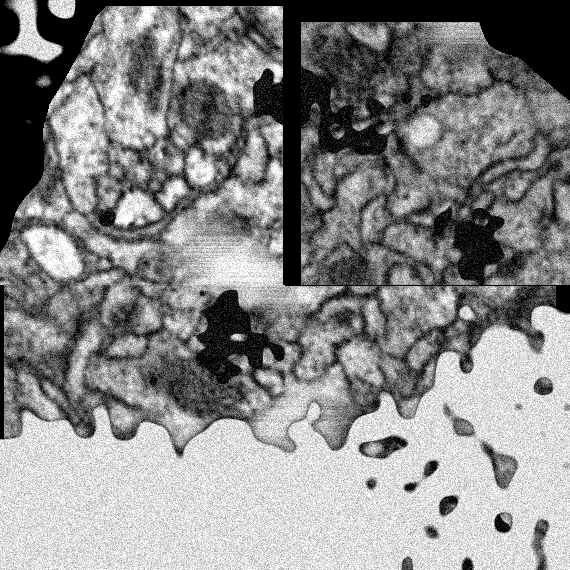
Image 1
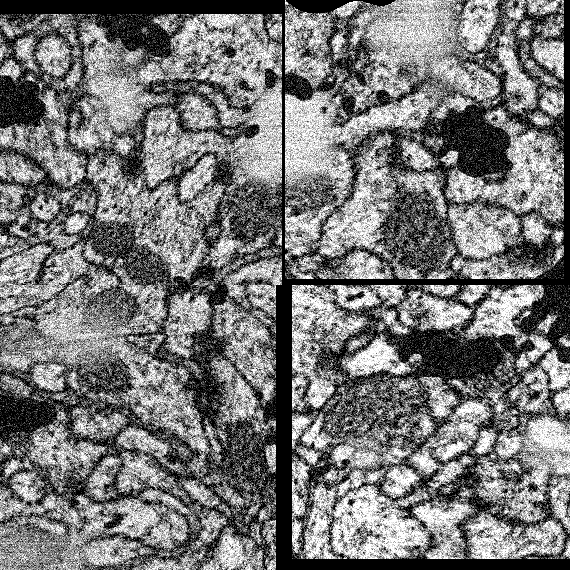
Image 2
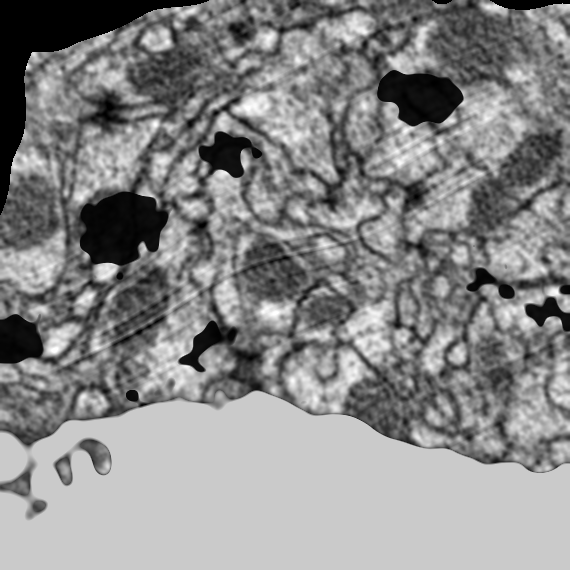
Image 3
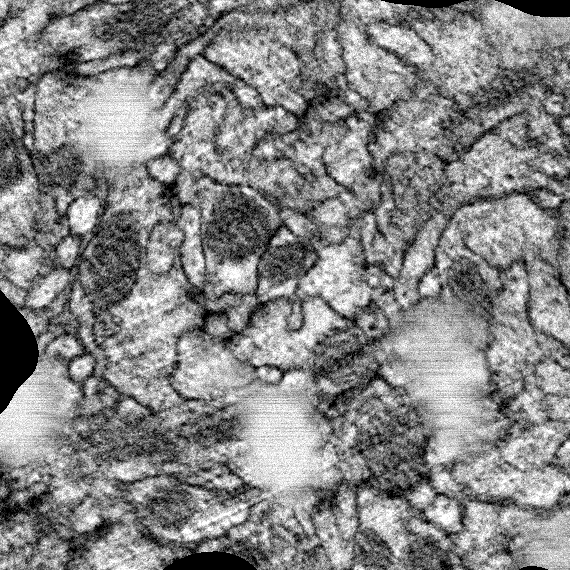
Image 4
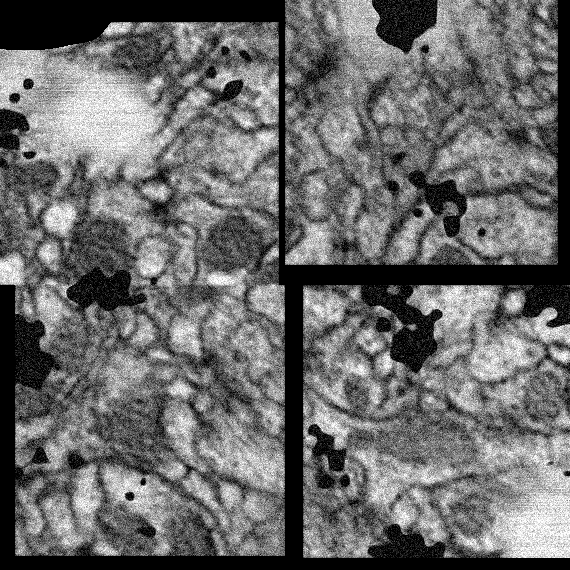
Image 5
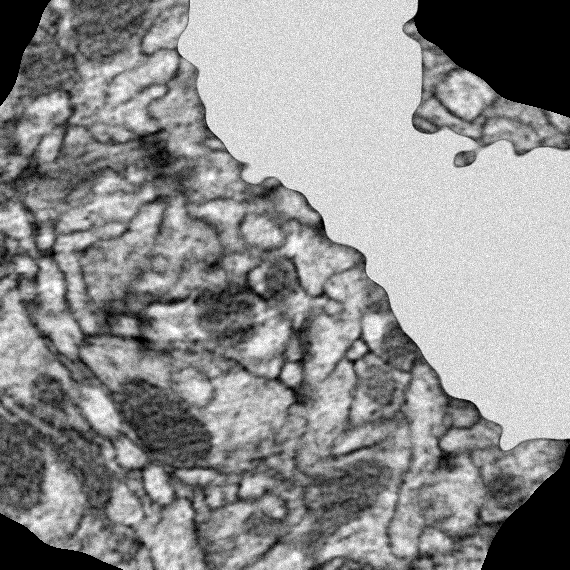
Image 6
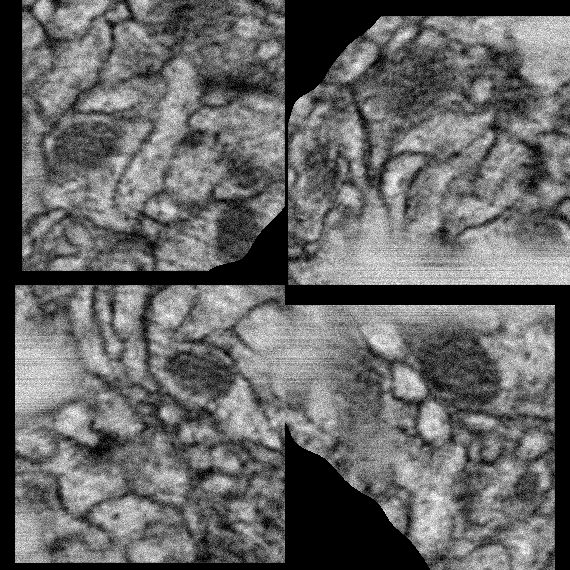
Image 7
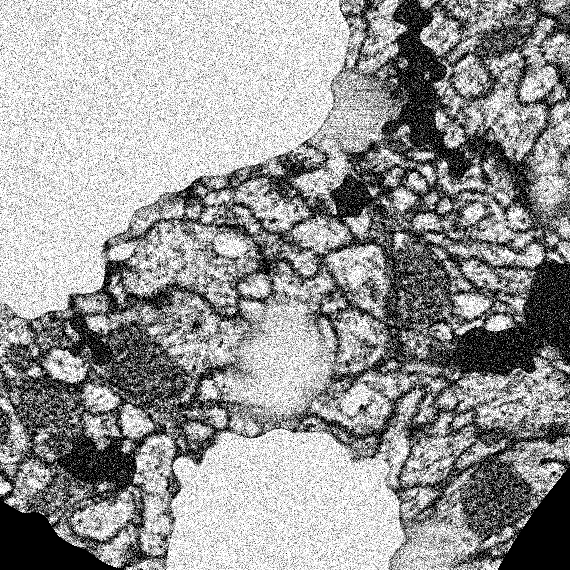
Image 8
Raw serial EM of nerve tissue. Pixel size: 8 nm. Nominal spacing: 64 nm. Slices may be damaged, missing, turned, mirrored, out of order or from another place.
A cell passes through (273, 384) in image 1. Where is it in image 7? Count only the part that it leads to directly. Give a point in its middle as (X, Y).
(119, 11)

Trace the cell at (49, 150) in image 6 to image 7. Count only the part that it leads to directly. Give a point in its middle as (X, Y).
(402, 38)

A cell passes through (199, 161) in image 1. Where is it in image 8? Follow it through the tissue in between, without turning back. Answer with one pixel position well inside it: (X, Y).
(67, 366)

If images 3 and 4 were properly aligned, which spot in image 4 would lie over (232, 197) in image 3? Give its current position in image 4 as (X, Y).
(203, 152)

